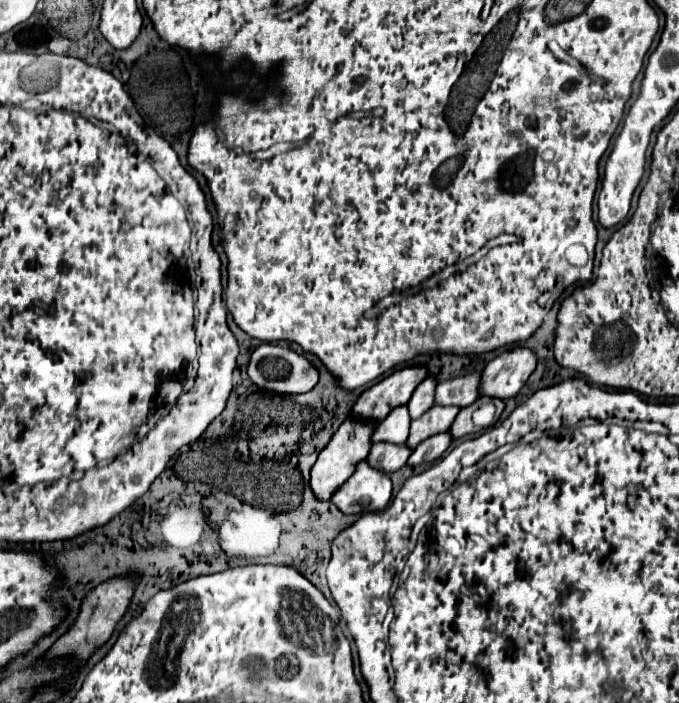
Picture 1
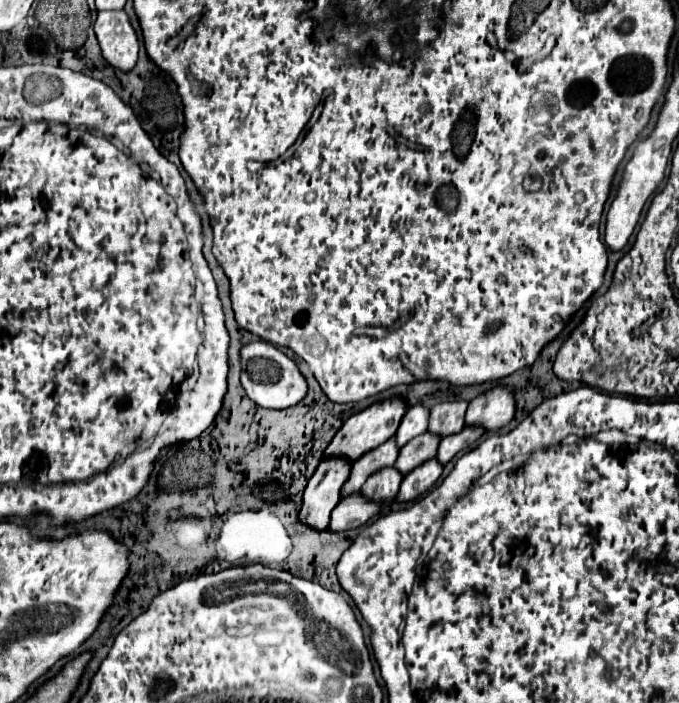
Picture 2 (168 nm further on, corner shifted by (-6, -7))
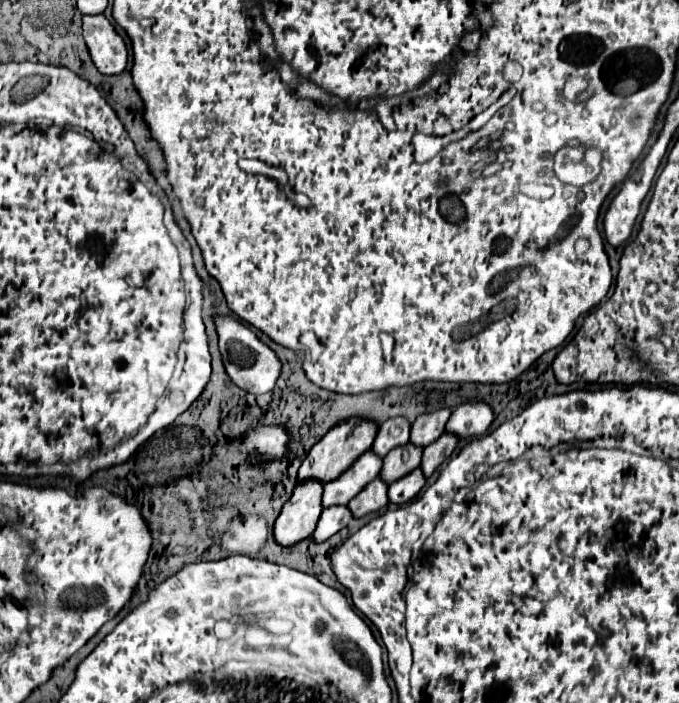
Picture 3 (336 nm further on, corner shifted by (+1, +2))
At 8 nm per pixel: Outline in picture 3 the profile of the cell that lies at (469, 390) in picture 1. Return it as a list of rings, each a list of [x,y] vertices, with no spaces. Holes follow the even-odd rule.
[[[437,410],[431,414],[417,416],[417,420],[411,424],[411,444],[425,448],[431,442],[435,442],[445,432],[449,414],[449,410]]]

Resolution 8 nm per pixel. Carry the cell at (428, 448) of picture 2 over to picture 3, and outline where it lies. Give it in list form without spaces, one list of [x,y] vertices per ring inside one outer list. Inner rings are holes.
[[[407,444],[407,448],[395,448],[391,450],[385,458],[383,458],[383,468],[381,468],[381,480],[385,484],[391,484],[403,476],[407,476],[409,472],[413,472],[415,468],[419,468],[421,464],[421,448],[415,448],[411,444]]]

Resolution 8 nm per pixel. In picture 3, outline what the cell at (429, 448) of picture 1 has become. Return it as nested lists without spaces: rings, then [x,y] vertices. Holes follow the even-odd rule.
[[[417,468],[417,470],[413,470],[411,474],[403,476],[401,480],[389,484],[389,500],[391,500],[393,504],[411,502],[411,500],[419,494],[419,490],[423,488],[423,484],[425,484],[425,476],[423,476],[423,472]]]

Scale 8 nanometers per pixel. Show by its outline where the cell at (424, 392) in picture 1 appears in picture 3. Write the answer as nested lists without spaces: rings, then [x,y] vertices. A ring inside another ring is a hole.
[[[391,418],[387,420],[379,432],[377,438],[373,442],[373,452],[377,456],[387,456],[389,450],[397,448],[397,446],[405,446],[409,442],[409,422],[405,418]]]

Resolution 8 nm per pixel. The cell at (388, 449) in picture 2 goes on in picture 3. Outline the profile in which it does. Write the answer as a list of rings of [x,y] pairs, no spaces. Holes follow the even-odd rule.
[[[365,452],[341,480],[335,480],[325,486],[323,492],[323,508],[331,506],[347,506],[351,498],[355,498],[371,480],[375,480],[381,472],[383,460],[375,456],[375,452]]]

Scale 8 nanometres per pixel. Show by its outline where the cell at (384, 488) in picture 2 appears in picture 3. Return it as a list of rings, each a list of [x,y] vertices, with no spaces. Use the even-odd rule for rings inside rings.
[[[375,478],[363,492],[359,492],[359,496],[355,496],[355,500],[347,504],[347,508],[351,510],[353,518],[363,518],[365,514],[377,512],[387,504],[387,484],[381,478]]]

